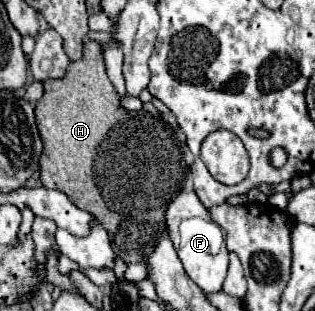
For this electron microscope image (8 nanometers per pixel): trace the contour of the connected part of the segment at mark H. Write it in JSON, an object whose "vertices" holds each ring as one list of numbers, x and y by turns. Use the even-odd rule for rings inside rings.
{"vertices":[[85,41,83,59,69,65,65,77,43,81,45,93,35,105,37,129,43,139,43,155,39,159,41,165,41,183,49,189,59,189,73,199,77,207,95,215,95,219,107,229,111,243,117,237,119,225,119,257,125,263,141,263,145,261,159,237,165,233,165,211,169,203,183,189,183,151,177,147,177,137,171,127,159,115,127,111,123,109,115,87,111,85,105,63,103,63,103,45,95,41]]}

